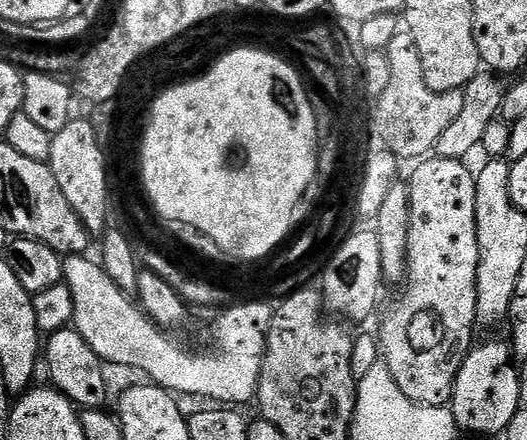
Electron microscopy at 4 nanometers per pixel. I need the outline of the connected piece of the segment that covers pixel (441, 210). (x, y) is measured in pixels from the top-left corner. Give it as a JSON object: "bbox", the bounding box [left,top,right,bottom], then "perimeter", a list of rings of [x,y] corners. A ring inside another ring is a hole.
{"bbox":[377,155,479,407],"perimeter":[[[431,155],[420,160],[414,166],[416,169],[412,171],[411,177],[409,176],[411,210],[409,211],[409,247],[407,248],[407,279],[405,282],[407,290],[403,293],[403,301],[392,303],[391,310],[383,317],[383,326],[377,329],[377,340],[382,360],[387,362],[389,371],[402,394],[407,395],[413,403],[423,404],[425,407],[450,406],[455,380],[461,371],[463,360],[473,348],[471,336],[477,333],[475,312],[477,311],[477,259],[479,252],[477,251],[477,215],[475,214],[475,173],[472,170],[467,170],[463,164],[464,162],[460,159],[445,159],[438,155]]]}

